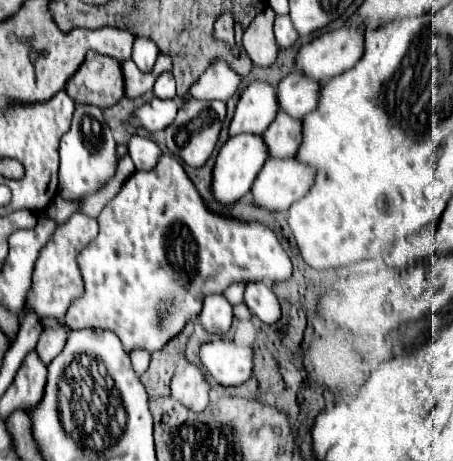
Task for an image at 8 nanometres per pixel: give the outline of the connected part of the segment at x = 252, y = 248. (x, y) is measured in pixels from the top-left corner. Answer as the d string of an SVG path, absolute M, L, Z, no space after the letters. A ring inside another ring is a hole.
M162 154L150 172L134 172L118 196L100 212L98 224L100 234L78 256L86 294L70 304L66 324L70 330L88 326L110 328L120 336L128 352L134 348L144 348L148 352L160 350L172 336L182 332L188 320L198 318L208 294L220 294L234 282L266 278L272 282L286 282L292 276L292 262L276 234L260 222L244 224L210 212L182 164L170 154Z

